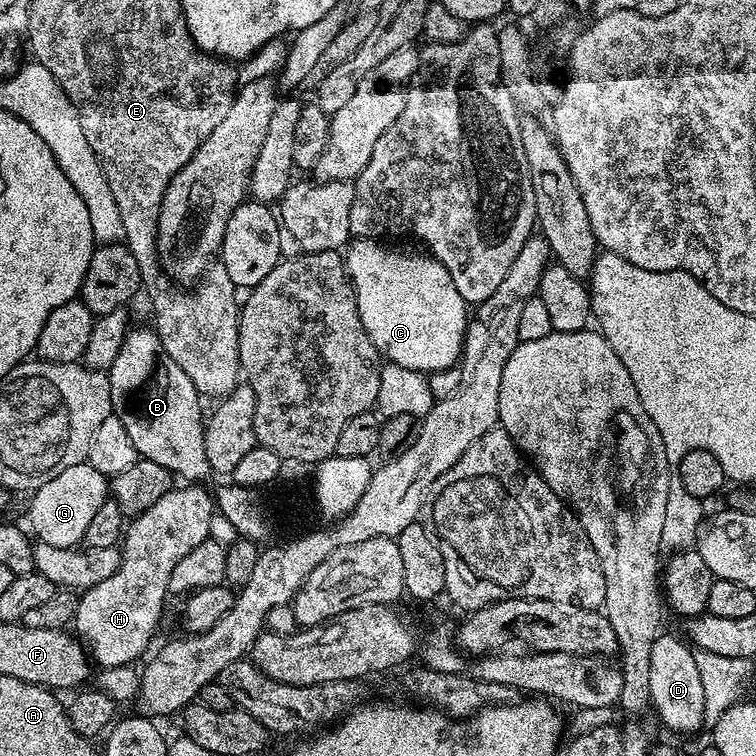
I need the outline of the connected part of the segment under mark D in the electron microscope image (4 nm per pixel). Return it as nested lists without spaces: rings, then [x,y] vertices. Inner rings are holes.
[[[662,632],[653,640],[650,650],[648,700],[670,729],[676,732],[694,732],[706,719],[704,691],[693,649],[682,638],[681,640],[667,632]]]

